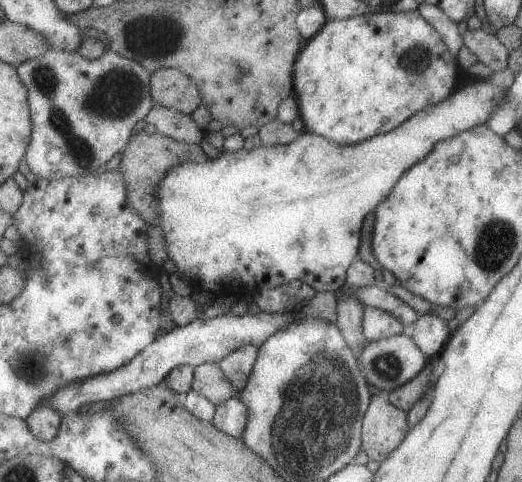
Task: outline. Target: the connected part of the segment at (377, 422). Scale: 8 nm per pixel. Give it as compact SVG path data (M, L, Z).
M382 392L372 394L361 421L364 459L383 462L398 447L409 428L406 412L391 406Z

